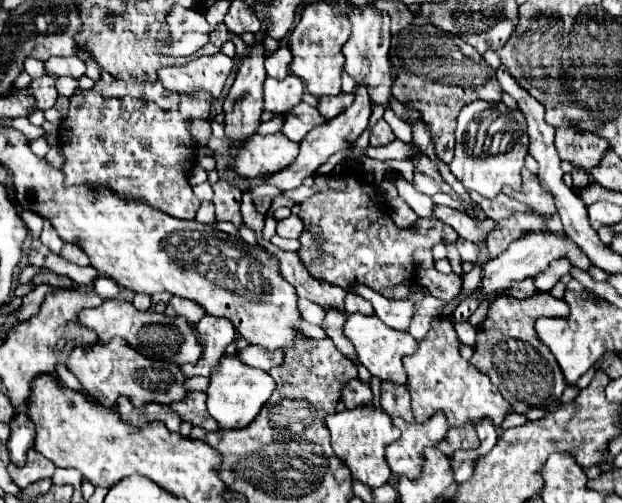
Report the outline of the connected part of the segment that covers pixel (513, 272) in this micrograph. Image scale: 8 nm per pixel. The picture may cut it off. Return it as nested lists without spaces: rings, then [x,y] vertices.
[[[541,229],[541,231],[531,231],[527,235],[523,235],[521,239],[513,241],[509,245],[507,251],[503,251],[499,257],[495,259],[489,259],[485,265],[483,265],[483,289],[481,289],[481,297],[483,299],[489,299],[491,293],[497,293],[497,291],[503,291],[509,287],[509,283],[513,279],[527,279],[527,277],[533,277],[535,273],[547,269],[547,265],[559,257],[567,257],[571,261],[571,265],[587,271],[591,267],[591,261],[589,257],[567,237],[567,235],[559,235],[559,233],[553,233],[549,229]]]

